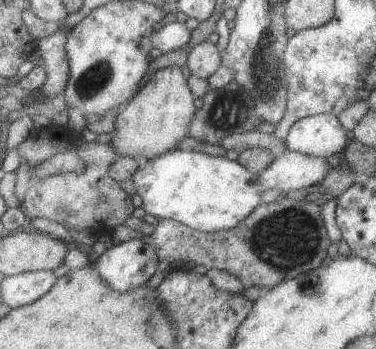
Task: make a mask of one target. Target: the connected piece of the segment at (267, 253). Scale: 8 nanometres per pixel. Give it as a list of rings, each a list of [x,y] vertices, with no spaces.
[[[287,197],[269,204],[261,202],[230,230],[203,233],[168,219],[159,219],[155,225],[150,236],[124,225],[117,226],[112,240],[127,243],[138,237],[153,250],[158,260],[168,263],[179,261],[182,265],[193,262],[206,269],[222,269],[236,276],[243,288],[247,289],[257,286],[269,290],[285,280],[317,269],[322,266],[327,247],[332,244],[323,227],[319,202],[297,201]]]

